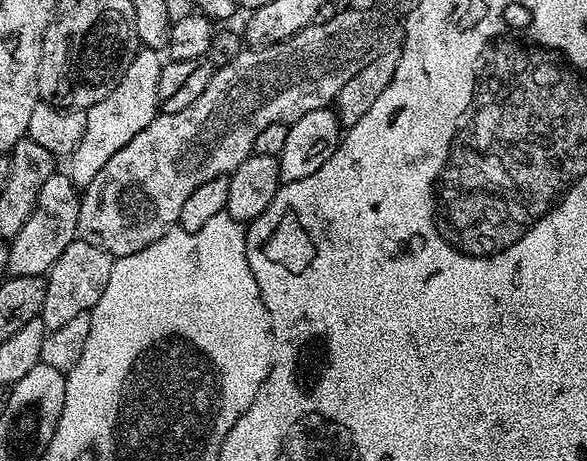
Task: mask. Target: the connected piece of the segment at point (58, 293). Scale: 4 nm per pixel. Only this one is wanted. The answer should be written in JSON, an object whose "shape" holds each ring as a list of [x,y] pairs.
{"shape":[[[80,238],[73,240],[71,246],[67,246],[59,258],[55,258],[45,276],[47,298],[43,298],[43,310],[39,317],[49,332],[59,330],[59,326],[71,322],[71,318],[79,314],[92,313],[99,298],[103,298],[103,290],[107,290],[114,259],[110,252],[99,250],[99,246],[91,246],[91,242]]]}

